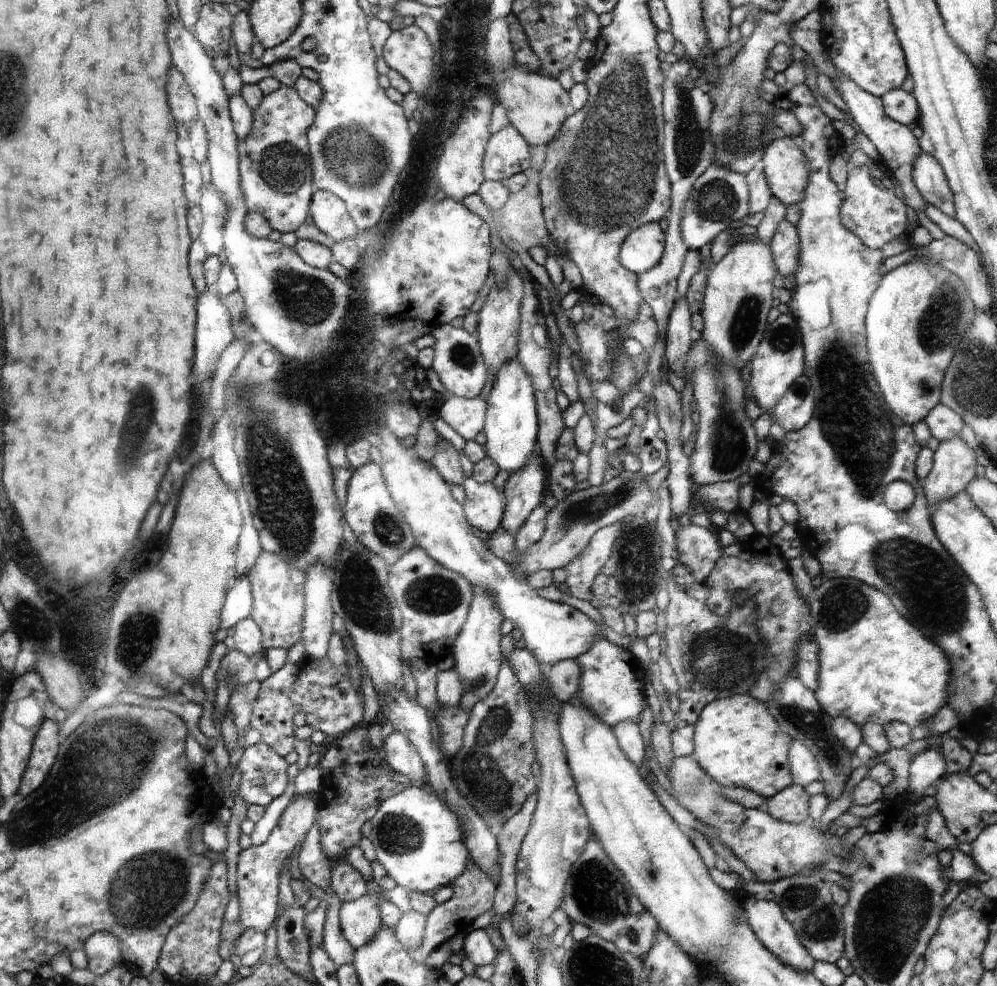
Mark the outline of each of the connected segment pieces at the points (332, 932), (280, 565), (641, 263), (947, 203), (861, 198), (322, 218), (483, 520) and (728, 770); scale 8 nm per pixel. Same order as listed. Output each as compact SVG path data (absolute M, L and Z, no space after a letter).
M328 887L326 889L328 893L326 920L325 920L325 932L324 943L322 946L327 953L329 953L330 960L334 961L334 964L342 966L343 964L350 964L353 962L354 948L350 946L350 942L346 940L346 937L342 934L342 927L339 917L339 910L341 908L340 899L336 896L336 893Z
M262 550L246 576L252 587L251 617L260 626L262 648L287 650L294 646L305 627L305 573L290 566L282 556Z
M642 224L625 239L620 252L620 261L634 274L653 268L665 252L665 232L660 224Z
M921 152L913 165L913 181L917 189L934 208L944 212L950 218L955 216L955 204L940 162L932 156Z
M866 164L862 168L849 168L843 191L845 194L842 206L840 206L840 223L871 249L880 249L884 244L905 234L904 230L908 221L907 206L892 189L881 188L874 183L869 165Z
M330 191L314 192L310 216L313 223L334 243L356 239L358 235L358 227L353 217L349 215L345 201Z
M472 477L462 481L465 490L465 518L476 530L492 534L500 529L504 510L504 496L492 482L478 482Z
M732 695L709 702L693 725L693 758L722 786L742 786L768 799L793 785L788 750L793 738L780 734L768 704L750 695Z

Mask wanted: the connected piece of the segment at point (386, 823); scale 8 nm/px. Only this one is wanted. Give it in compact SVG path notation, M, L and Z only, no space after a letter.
M428 783L412 784L386 799L370 822L372 831L367 838L374 845L376 860L394 882L409 892L432 894L451 885L471 863L462 820Z

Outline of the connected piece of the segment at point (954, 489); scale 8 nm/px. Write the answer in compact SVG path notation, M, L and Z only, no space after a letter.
M960 436L938 443L933 453L931 471L923 481L925 497L930 504L940 504L966 491L974 478L976 456Z

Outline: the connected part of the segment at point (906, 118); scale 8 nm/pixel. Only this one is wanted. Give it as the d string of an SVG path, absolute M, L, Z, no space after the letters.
M894 88L881 96L885 104L885 111L892 120L906 124L906 126L917 123L919 118L919 108L914 98L913 92L908 92L902 88Z

